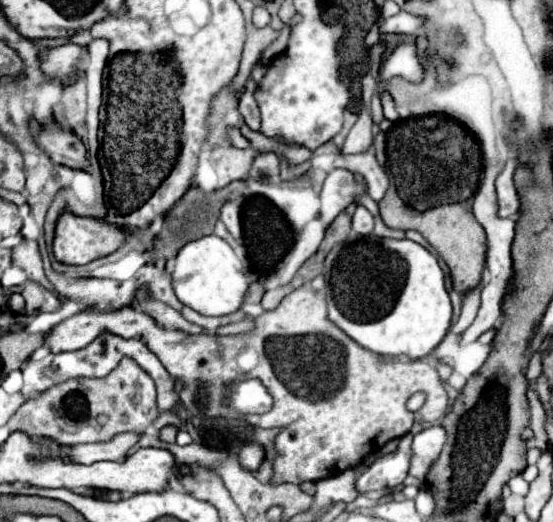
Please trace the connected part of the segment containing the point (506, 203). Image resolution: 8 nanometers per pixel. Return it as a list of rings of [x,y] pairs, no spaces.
[[[508,160],[504,170],[496,178],[496,194],[498,194],[498,216],[512,218],[520,210],[520,200],[514,188],[512,174],[516,170],[516,160]]]

